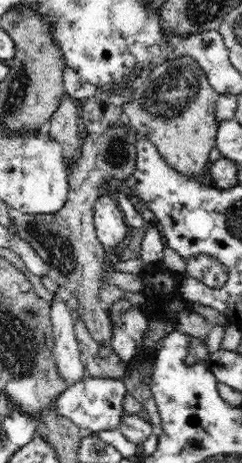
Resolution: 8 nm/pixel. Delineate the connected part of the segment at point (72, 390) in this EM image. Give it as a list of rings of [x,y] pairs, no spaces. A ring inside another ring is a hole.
[[[86,376],[79,383],[70,384],[68,389],[58,397],[55,406],[59,414],[67,416],[75,425],[86,433],[96,433],[104,429],[117,429],[123,413],[122,401],[127,393],[122,378],[95,378]]]

